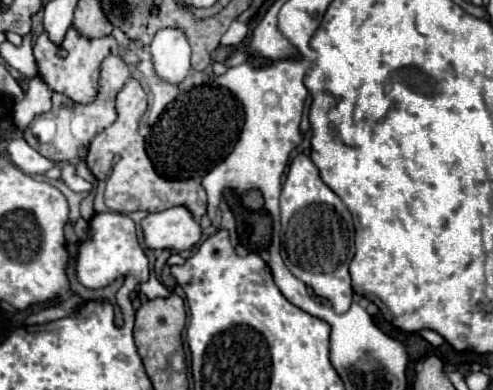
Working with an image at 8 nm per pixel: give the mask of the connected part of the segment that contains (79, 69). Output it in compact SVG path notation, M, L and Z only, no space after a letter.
M73 28L69 30L69 34L65 36L63 48L69 52L67 58L57 58L59 48L53 46L53 42L49 42L49 38L45 38L45 32L37 38L35 42L35 58L37 58L37 66L39 66L39 76L55 90L61 94L69 94L69 98L73 98L75 102L89 102L89 98L93 98L93 94L97 94L97 70L99 64L105 56L109 54L117 54L117 40L113 36L105 36L101 40L89 40L89 38L81 38Z

